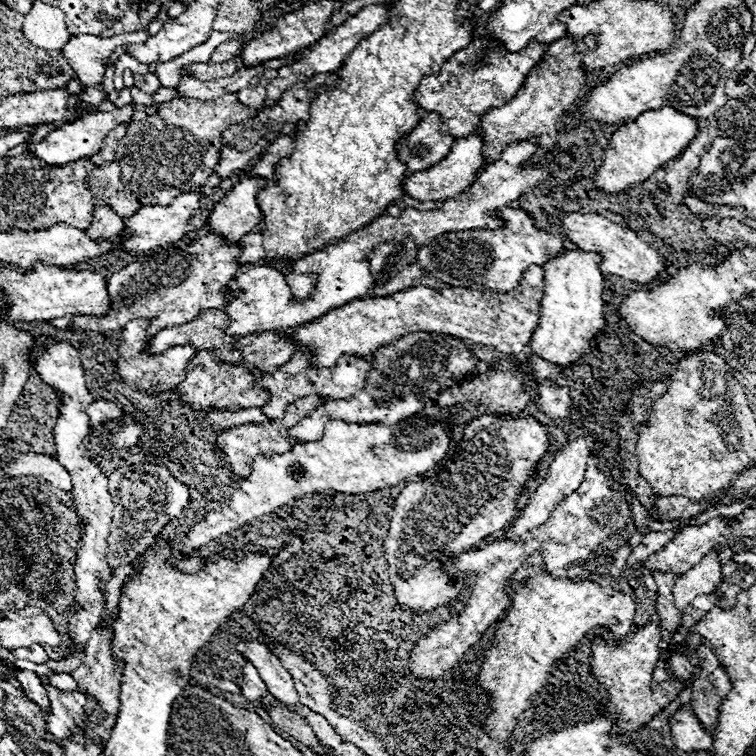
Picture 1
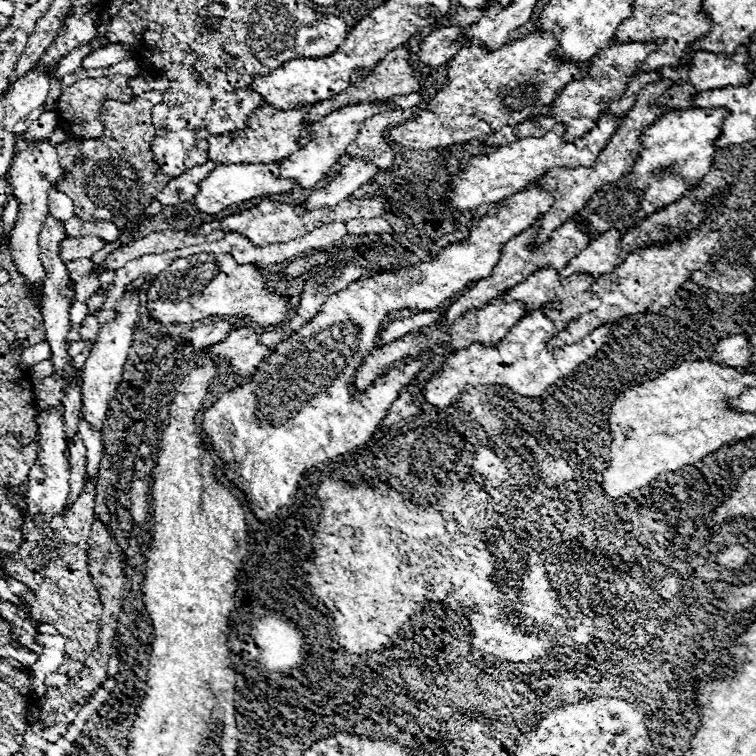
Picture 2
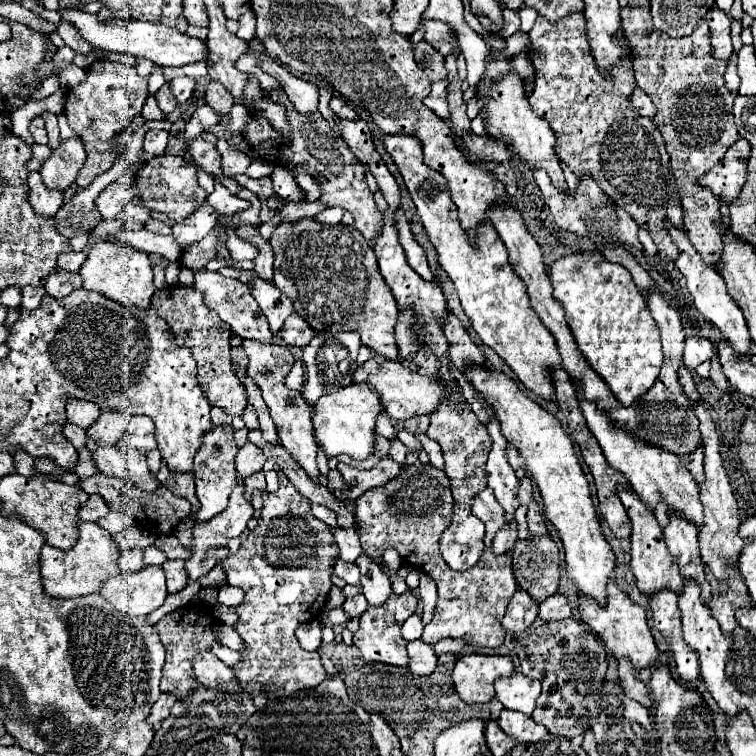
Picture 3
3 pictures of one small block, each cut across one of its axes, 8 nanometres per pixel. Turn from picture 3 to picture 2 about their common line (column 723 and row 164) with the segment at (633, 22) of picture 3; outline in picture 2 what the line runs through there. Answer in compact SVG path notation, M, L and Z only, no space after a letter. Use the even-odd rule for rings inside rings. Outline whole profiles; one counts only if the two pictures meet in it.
M144 92L130 104L104 100L100 116L104 124L102 138L80 138L80 144L76 148L70 148L66 142L56 146L60 164L66 170L66 176L58 180L56 188L58 192L64 192L72 198L74 216L82 222L106 220L114 222L118 230L130 228L130 224L134 224L134 220L138 220L144 214L146 206L154 200L154 196L160 194L164 186L170 182L170 176L164 176L158 170L158 164L154 162L152 140L156 128L152 124L148 108L148 94L158 92ZM78 156L82 156L82 162L74 164Z

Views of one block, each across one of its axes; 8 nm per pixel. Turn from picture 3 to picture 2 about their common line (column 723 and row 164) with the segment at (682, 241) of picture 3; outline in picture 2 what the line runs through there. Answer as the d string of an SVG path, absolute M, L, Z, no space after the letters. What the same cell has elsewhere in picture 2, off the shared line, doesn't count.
M356 104L354 108L340 108L338 112L330 112L326 114L322 120L318 120L316 124L310 126L310 136L312 140L304 146L300 146L294 154L290 154L288 158L282 158L278 164L280 170L280 178L284 180L294 180L294 184L298 188L314 188L324 176L326 172L346 154L346 146L352 144L352 140L358 134L358 128L362 124L362 120L378 114L378 112L386 112L388 106L374 106L374 104Z

